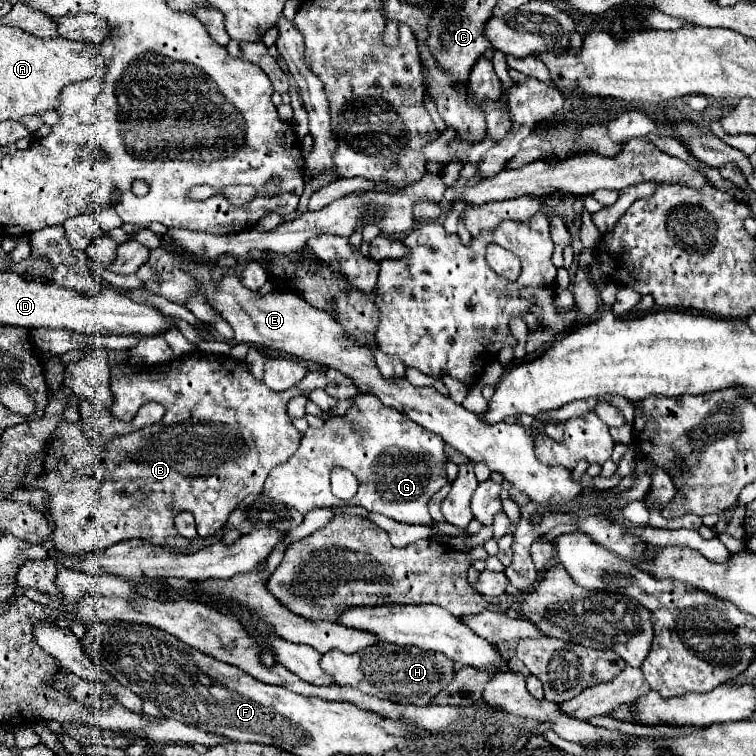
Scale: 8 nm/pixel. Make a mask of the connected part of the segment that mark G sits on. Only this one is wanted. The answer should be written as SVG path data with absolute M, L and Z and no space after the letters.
M360 395L350 403L346 415L334 417L326 421L320 429L308 429L298 451L294 457L290 457L286 463L274 467L268 473L266 485L264 485L264 495L272 497L288 507L298 509L300 513L308 513L320 507L330 507L332 505L332 491L330 491L330 471L334 467L344 467L350 469L356 479L358 479L358 493L340 505L358 505L364 507L366 511L382 513L398 523L408 523L408 525L434 525L434 519L428 513L428 501L436 491L440 491L446 483L446 451L444 451L444 441L436 437L434 433L428 433L426 429L420 429L414 421L408 421L400 411L382 407L380 401L376 401L372 395Z

